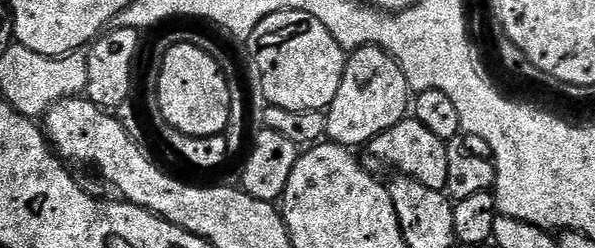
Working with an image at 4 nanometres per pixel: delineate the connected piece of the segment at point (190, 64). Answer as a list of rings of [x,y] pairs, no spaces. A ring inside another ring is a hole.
[[[179,42],[174,44],[162,56],[162,65],[158,68],[158,85],[156,91],[160,102],[160,114],[168,118],[168,126],[176,126],[180,134],[189,136],[220,136],[223,135],[228,126],[230,117],[230,86],[231,81],[227,80],[222,73],[222,68],[217,60],[213,60],[204,48],[195,44]]]

